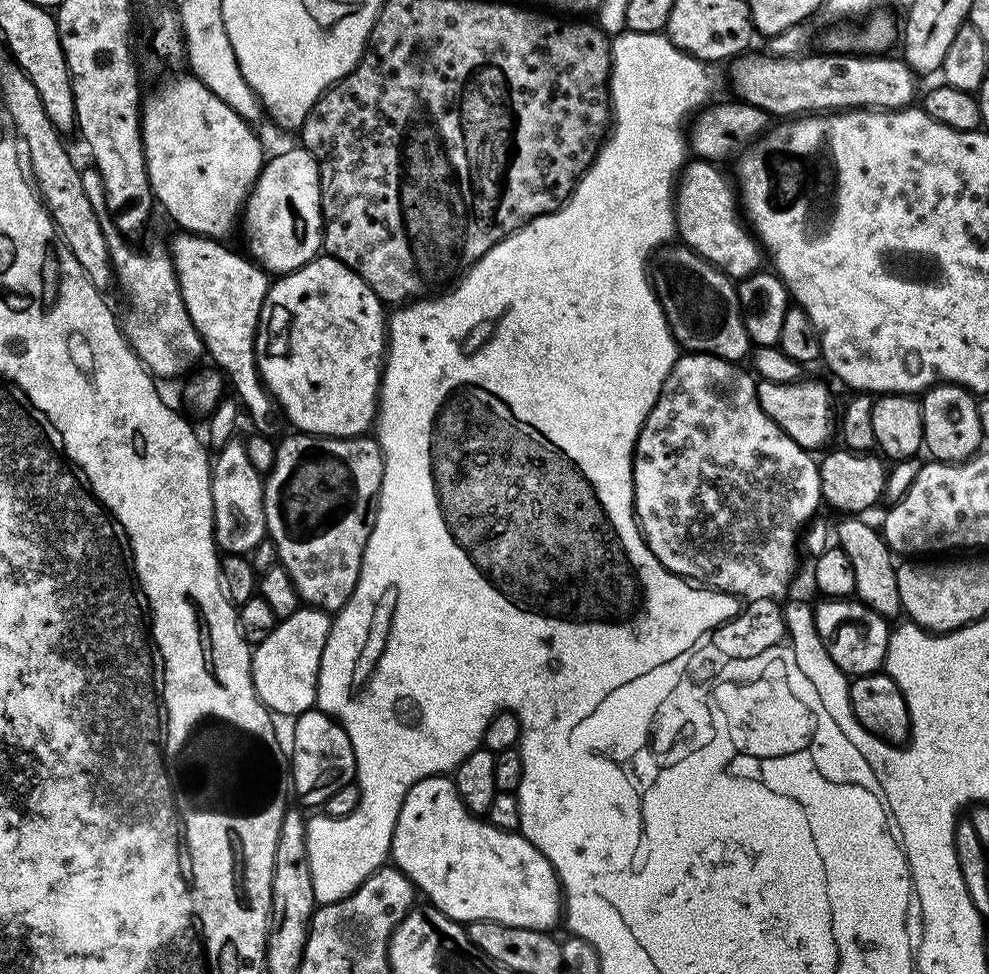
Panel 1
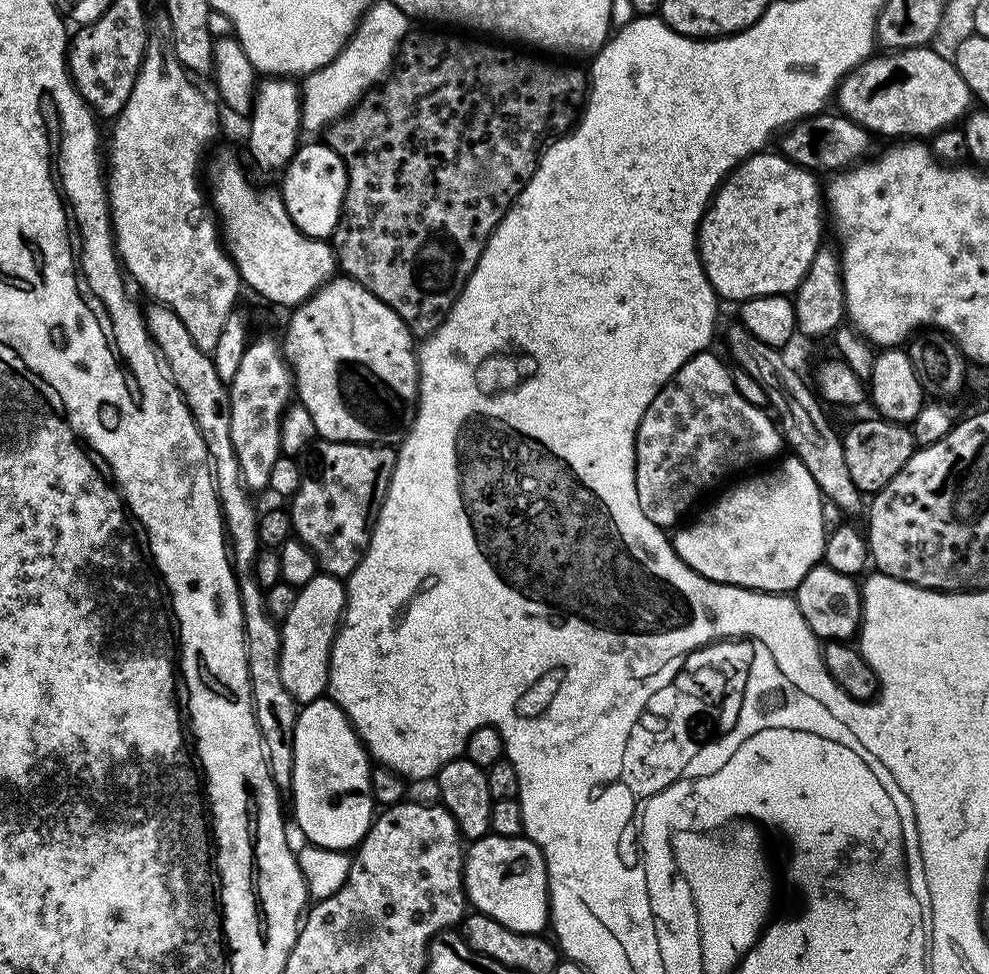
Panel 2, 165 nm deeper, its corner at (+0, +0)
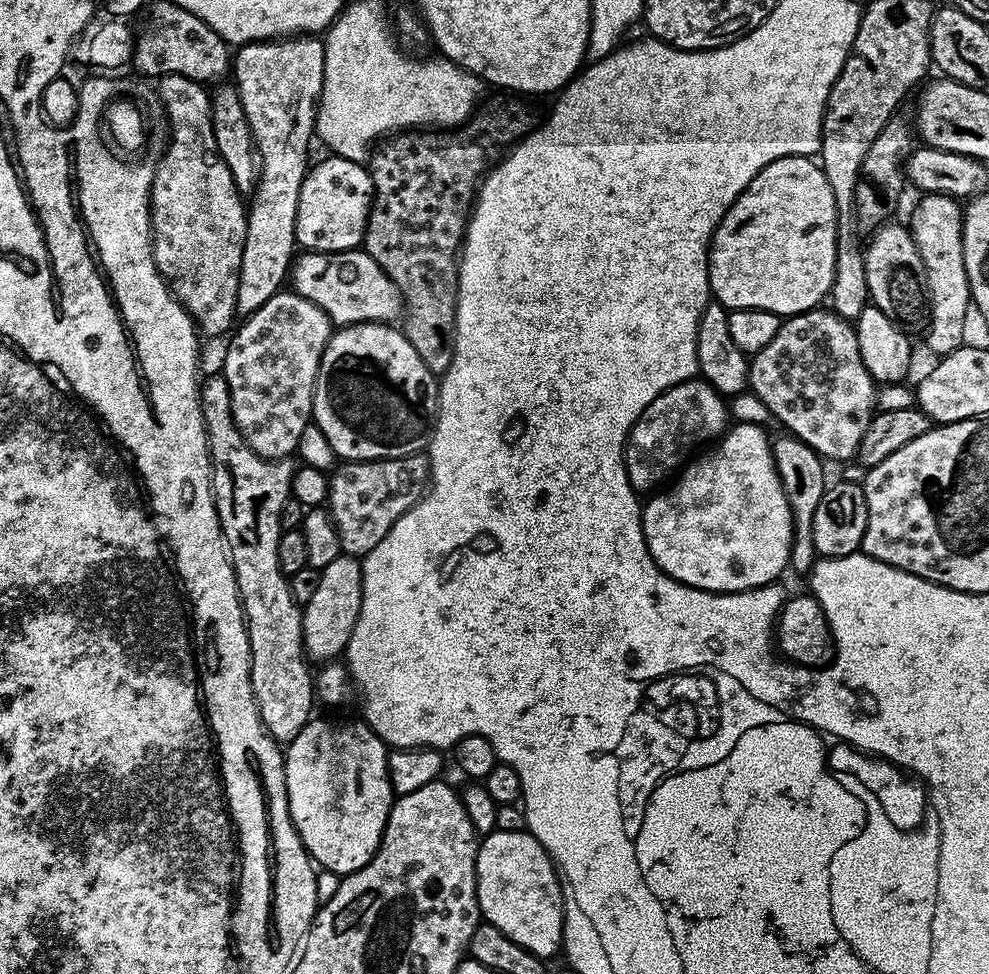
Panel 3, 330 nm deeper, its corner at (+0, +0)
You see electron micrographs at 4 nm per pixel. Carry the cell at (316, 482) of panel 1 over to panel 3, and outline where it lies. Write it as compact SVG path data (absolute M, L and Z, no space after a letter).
M424 454L403 456L400 460L364 458L352 463L356 464L340 464L331 473L326 508L336 526L341 553L363 558L386 538L392 523L422 499L430 484L430 473Z

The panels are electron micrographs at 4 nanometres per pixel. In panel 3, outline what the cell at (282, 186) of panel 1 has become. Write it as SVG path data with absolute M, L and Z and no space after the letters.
M335 154L325 155L325 160L320 160L311 165L304 174L304 181L298 194L298 210L296 211L296 242L301 249L310 252L351 252L359 249L364 243L364 228L368 225L368 209L372 206L372 174L371 171L359 160L347 160Z

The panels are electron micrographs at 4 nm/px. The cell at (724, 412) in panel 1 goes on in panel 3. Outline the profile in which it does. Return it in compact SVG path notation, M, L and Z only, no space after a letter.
M701 378L684 380L667 388L643 414L636 419L630 437L631 443L644 444L644 464L656 468L660 460L672 460L683 452L692 452L699 444L707 445L724 435L730 424L730 408L724 400Z

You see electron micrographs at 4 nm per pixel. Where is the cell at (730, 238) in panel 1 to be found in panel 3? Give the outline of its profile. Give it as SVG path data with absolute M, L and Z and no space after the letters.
M787 156L770 162L762 171L755 176L746 186L746 190L730 206L730 210L724 213L716 231L712 233L712 242L708 249L708 281L712 287L711 295L721 300L719 303L725 309L734 308L757 308L773 312L775 316L787 318L796 316L799 312L811 312L821 303L820 300L832 291L832 279L836 269L836 203L834 192L830 190L830 182L826 178L823 167L815 159L806 156Z

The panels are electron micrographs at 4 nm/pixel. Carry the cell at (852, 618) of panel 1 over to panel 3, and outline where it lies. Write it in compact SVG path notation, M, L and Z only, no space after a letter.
M791 434L775 437L772 440L772 457L776 463L776 473L780 475L780 485L786 494L786 502L792 511L792 555L790 557L791 571L806 574L818 559L814 546L814 510L818 510L818 502L822 498L826 487L824 468L821 457L814 449L806 446L798 437Z

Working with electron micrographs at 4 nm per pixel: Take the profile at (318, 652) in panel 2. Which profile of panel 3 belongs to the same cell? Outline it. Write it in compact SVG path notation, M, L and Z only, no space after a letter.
M341 554L320 572L318 590L303 605L304 650L313 661L328 662L345 651L348 639L360 613L362 595L362 564L355 556Z

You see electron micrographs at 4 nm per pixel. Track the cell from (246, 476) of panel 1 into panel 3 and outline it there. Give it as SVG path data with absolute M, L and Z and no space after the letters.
M295 290L277 292L243 323L231 333L232 341L228 344L222 369L224 381L230 386L232 417L250 450L267 460L291 457L299 449L301 437L312 420L316 376L320 373L320 359L334 325L319 306L302 298Z

